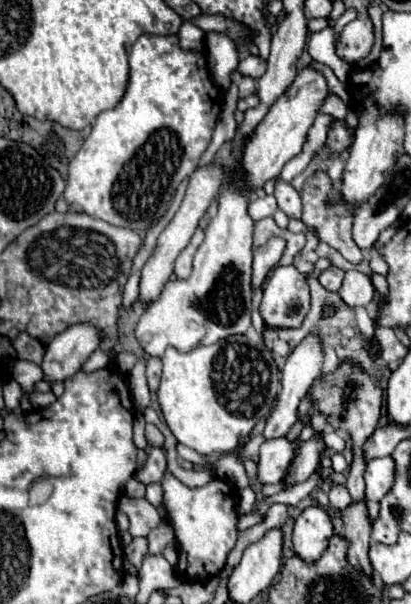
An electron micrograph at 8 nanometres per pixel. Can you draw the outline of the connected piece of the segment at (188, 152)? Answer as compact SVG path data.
M141 35L129 53L129 81L123 99L113 109L99 113L91 135L69 163L65 201L115 227L149 229L165 215L179 183L197 167L213 137L221 105L223 93L211 81L205 53L181 49L177 35Z

